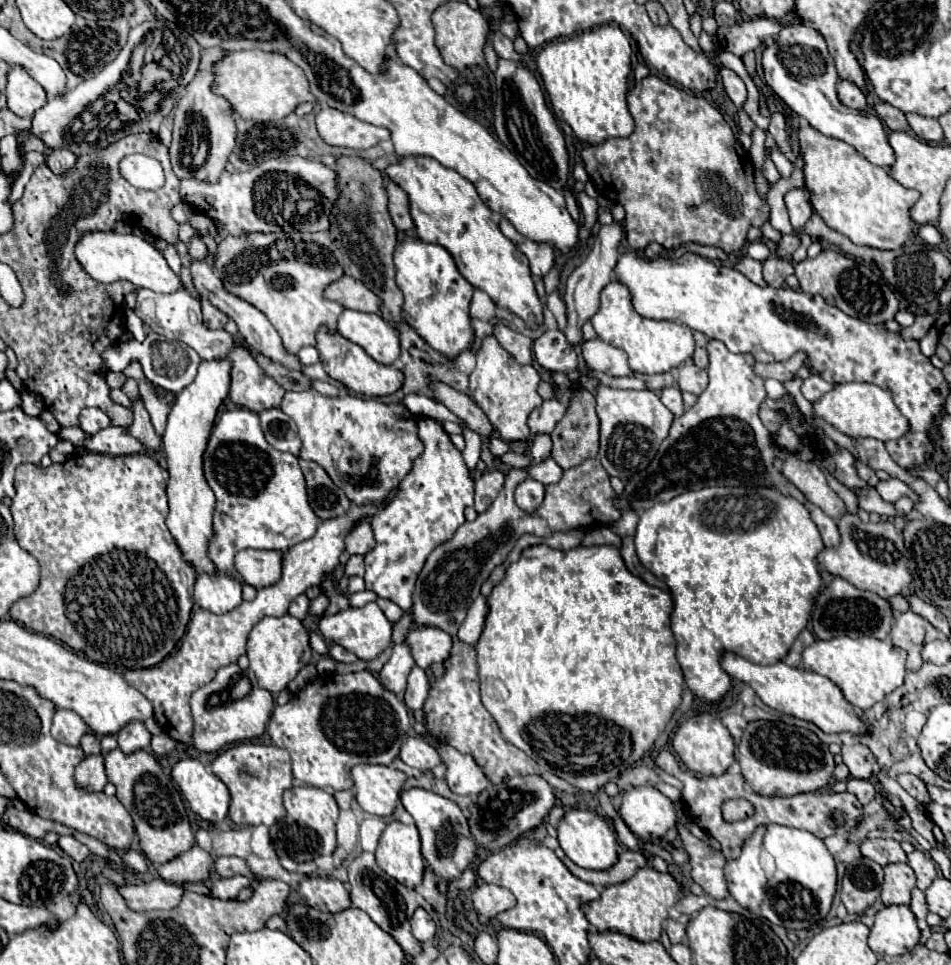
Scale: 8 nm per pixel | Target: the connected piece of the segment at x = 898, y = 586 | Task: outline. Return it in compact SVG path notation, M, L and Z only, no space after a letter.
M844 513L838 519L838 531L840 531L840 545L838 547L826 547L818 555L818 565L822 571L842 577L850 581L858 589L872 591L884 599L902 593L910 581L912 575L906 567L906 549L902 535L896 533L894 525L890 521L880 521L880 523L864 523L858 515L854 513Z

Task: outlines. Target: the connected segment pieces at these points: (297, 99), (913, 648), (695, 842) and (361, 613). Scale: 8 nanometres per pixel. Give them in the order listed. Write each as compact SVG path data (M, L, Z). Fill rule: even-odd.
M258 49L252 51L232 51L226 53L212 67L214 71L214 87L216 95L222 95L232 111L246 121L278 121L290 115L296 105L304 101L314 101L314 95L308 89L308 81L300 67L296 67L290 59L278 53L264 53Z
M906 611L906 613L900 613L894 621L894 627L892 627L892 641L896 647L904 649L908 653L908 661L906 661L906 667L910 671L918 671L922 667L922 657L920 657L920 649L924 645L924 637L926 637L926 627L928 627L928 621L922 619L920 615L912 613L912 611Z
M680 827L680 837L682 837L682 849L690 857L690 873L692 879L714 899L724 899L728 897L726 889L726 879L724 879L724 863L726 859L722 853L716 853L710 849L704 841L696 839L692 833L688 833L684 827Z
M366 603L364 607L348 607L338 615L324 615L320 617L320 623L318 623L318 633L328 643L338 643L348 651L356 653L364 661L374 659L390 643L390 631L392 631L392 625L376 603Z

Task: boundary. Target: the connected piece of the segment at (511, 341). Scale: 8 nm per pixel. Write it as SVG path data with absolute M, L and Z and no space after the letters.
M498 323L494 327L494 337L500 341L500 345L518 361L518 363L530 363L532 361L532 339L510 329L504 323Z

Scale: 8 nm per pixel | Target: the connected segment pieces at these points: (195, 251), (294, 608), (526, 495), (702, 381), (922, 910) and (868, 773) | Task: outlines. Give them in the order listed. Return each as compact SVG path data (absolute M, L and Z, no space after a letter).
M192 237L192 241L188 243L188 255L190 255L192 259L204 259L206 253L208 253L208 249L206 249L206 245L202 243L202 239L200 239L200 237Z
M298 595L298 597L290 603L290 609L288 609L288 613L290 613L292 617L300 619L300 621L306 617L306 611L308 611L308 597L306 597L306 595Z
M528 477L516 487L516 503L524 511L534 511L542 503L542 499L544 499L544 485L538 483L536 479Z
M688 361L688 363L684 363L680 367L678 385L680 385L682 391L690 391L690 393L700 395L706 389L706 385L708 385L708 371L700 369L692 361Z
M914 889L914 891L912 891L912 903L910 903L910 909L912 909L912 913L916 915L916 919L926 919L928 905L926 905L924 891L920 891L920 889Z
M862 743L842 745L842 759L844 759L846 767L850 769L852 777L856 777L856 779L870 779L872 777L876 759L866 745L862 745Z

